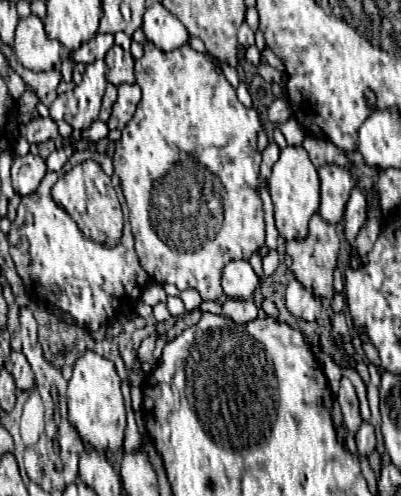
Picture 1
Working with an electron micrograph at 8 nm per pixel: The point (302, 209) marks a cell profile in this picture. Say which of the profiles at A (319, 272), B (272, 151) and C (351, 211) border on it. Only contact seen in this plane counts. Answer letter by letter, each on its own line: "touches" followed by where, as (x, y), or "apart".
A: touches (307, 230)
B: touches (273, 165)
C: apart

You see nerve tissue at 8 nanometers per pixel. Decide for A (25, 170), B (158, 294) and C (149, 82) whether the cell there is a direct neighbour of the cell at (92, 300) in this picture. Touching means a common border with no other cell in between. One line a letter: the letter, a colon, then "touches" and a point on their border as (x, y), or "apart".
A: touches (37, 187)
B: touches (143, 289)
C: touches (131, 229)

